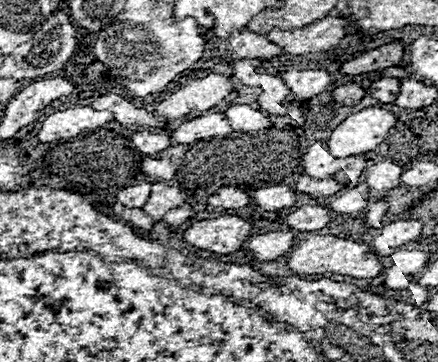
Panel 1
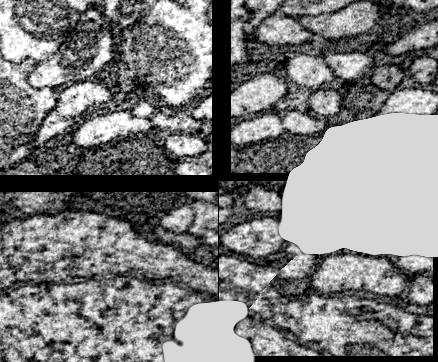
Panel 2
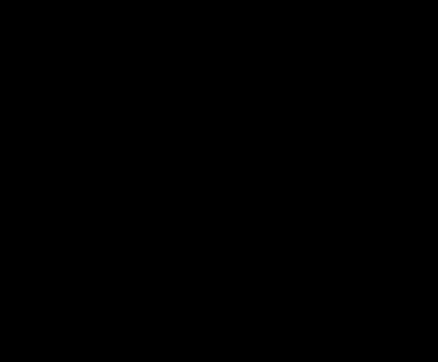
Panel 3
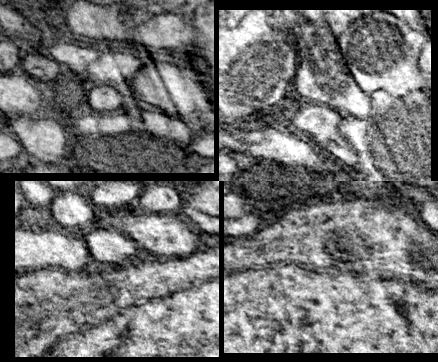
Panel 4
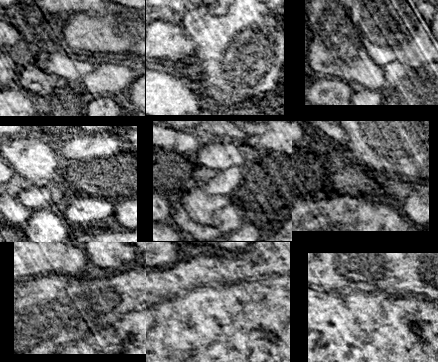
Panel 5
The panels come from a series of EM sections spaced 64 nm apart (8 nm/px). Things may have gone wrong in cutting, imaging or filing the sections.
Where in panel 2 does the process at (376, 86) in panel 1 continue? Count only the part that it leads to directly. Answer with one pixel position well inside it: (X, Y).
(423, 69)

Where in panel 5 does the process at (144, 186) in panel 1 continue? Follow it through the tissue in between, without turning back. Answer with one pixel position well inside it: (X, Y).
(226, 219)

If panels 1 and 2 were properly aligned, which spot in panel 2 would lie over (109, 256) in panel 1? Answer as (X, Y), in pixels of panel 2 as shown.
(150, 280)

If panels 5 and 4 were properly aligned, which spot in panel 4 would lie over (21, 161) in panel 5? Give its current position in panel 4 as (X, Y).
(29, 136)

